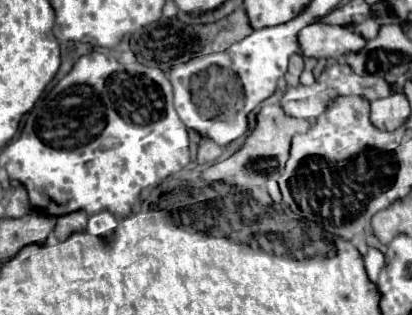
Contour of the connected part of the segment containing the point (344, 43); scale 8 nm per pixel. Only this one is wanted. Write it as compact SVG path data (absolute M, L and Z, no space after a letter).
M313 23L301 29L301 51L307 57L327 57L327 59L341 59L347 57L351 51L357 53L365 47L367 39L355 33L351 27L341 25L327 25L327 23Z

